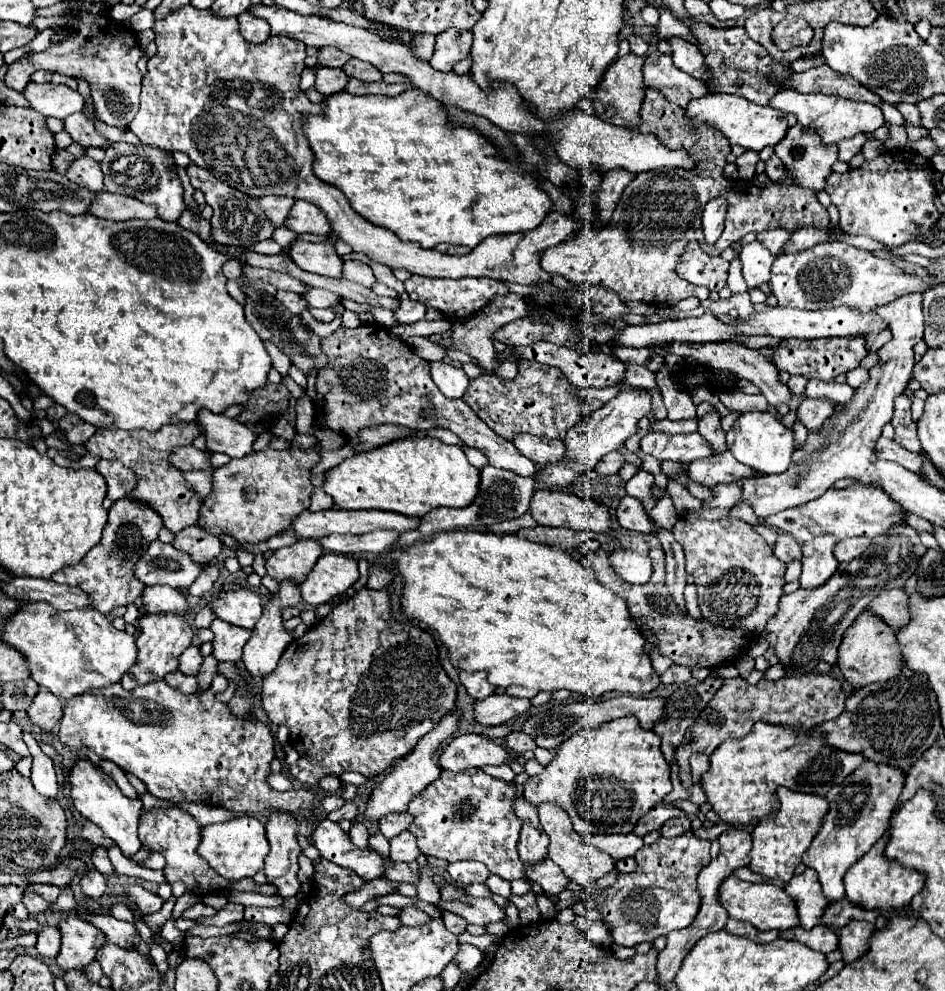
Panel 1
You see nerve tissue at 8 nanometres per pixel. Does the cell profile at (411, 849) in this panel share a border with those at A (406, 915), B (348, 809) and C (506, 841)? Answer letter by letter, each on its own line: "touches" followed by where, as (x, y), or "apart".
A: apart
B: apart
C: touches (415, 840)

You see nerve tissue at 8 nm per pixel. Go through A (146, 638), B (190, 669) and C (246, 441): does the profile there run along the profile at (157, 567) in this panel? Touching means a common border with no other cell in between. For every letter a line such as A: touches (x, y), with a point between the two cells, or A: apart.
A: apart
B: apart
C: apart

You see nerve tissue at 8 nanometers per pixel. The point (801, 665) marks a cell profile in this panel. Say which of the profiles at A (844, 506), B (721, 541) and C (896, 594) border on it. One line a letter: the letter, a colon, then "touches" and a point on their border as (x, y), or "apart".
A: touches (888, 530)
B: touches (773, 615)
C: touches (883, 591)

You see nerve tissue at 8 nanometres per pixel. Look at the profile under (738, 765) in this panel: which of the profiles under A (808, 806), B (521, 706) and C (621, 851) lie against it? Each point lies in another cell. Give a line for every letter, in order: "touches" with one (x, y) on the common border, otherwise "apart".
A: touches (791, 790)
B: apart
C: apart

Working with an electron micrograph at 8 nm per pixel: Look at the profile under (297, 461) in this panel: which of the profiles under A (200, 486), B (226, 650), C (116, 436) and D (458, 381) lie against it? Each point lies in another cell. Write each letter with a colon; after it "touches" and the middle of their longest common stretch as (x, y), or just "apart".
A: touches (211, 486)
B: apart
C: touches (199, 511)
D: apart

